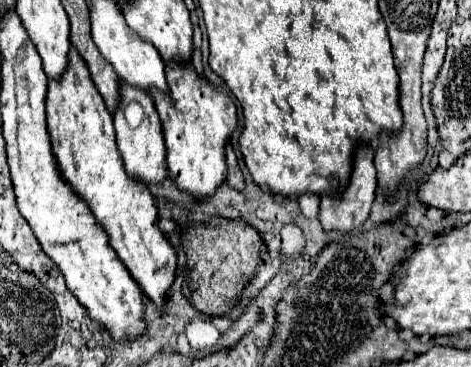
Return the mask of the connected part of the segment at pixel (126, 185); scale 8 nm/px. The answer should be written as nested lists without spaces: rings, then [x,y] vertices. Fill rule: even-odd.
[[[73,46],[69,52],[67,72],[63,72],[59,80],[47,78],[45,108],[53,154],[63,178],[73,186],[79,198],[89,204],[93,216],[109,234],[109,244],[117,252],[119,260],[123,260],[139,288],[143,288],[143,294],[157,306],[163,306],[165,290],[169,290],[175,278],[177,254],[155,224],[157,208],[149,188],[139,184],[139,180],[131,180],[123,168],[111,112],[95,88],[91,74],[87,72],[87,64],[83,64],[83,58]]]

